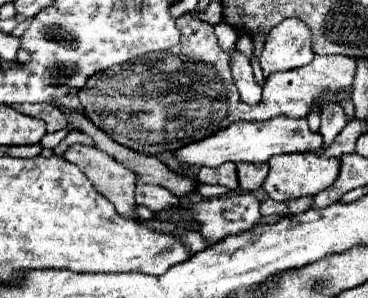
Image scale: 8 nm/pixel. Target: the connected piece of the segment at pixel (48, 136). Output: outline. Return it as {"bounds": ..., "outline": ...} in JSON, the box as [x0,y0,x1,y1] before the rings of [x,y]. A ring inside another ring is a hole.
{"bounds":[40,129,69,148],"outline":[[[62,129],[55,133],[46,133],[40,144],[43,148],[55,148],[69,133],[68,129]]]}

